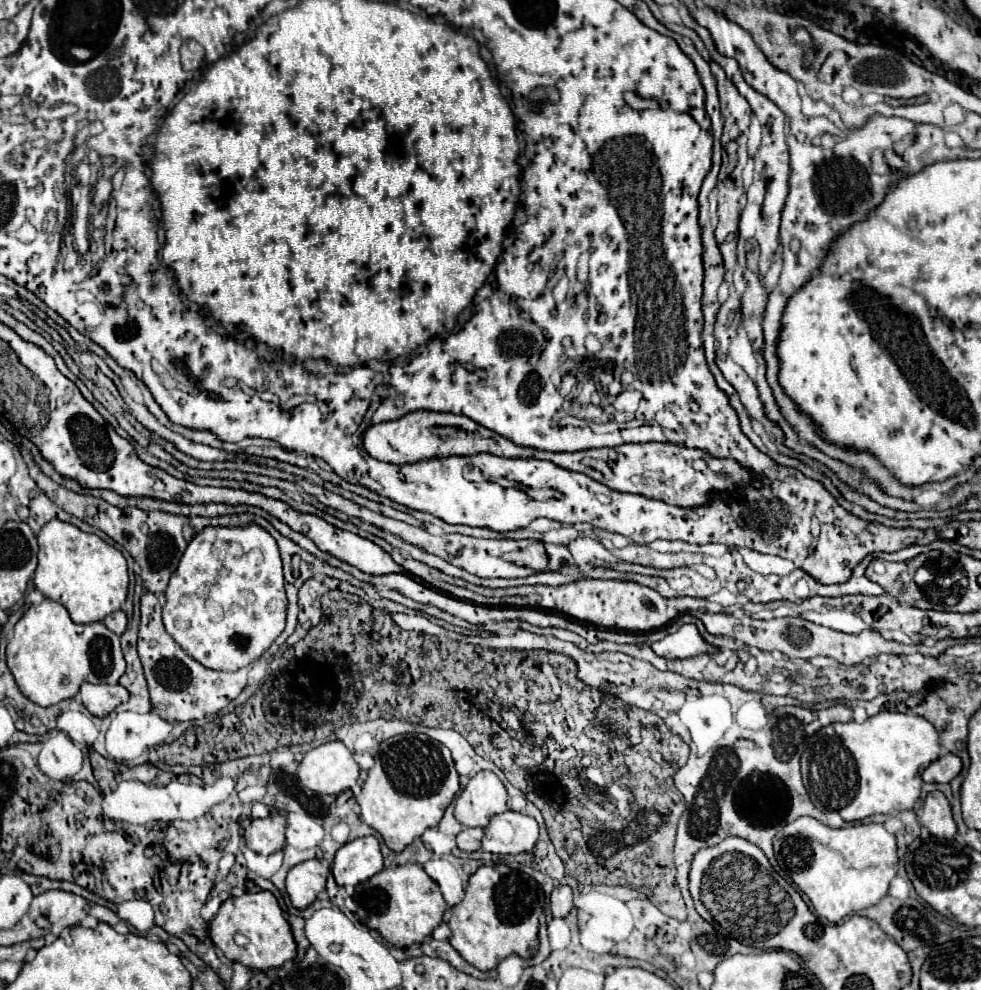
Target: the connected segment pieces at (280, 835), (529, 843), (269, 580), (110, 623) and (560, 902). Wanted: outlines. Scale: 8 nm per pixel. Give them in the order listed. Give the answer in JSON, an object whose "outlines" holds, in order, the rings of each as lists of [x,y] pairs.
{"outlines":[[[[272,810],[266,818],[250,822],[244,830],[244,840],[250,850],[258,854],[272,854],[284,846],[284,830],[286,818],[278,810]]],[[[502,812],[492,816],[484,828],[482,850],[492,854],[530,852],[538,840],[538,824],[534,818],[520,812]]],[[[258,524],[206,526],[186,546],[166,588],[162,618],[166,632],[202,666],[212,670],[240,670],[256,662],[282,634],[286,622],[286,592],[282,558],[276,540]]],[[[122,610],[112,612],[112,614],[108,614],[108,616],[104,618],[104,624],[106,624],[114,634],[120,636],[120,634],[126,630],[126,614],[124,614]]],[[[558,884],[552,890],[550,908],[552,908],[554,916],[560,916],[560,918],[568,916],[568,912],[572,910],[572,888],[568,884]]]]}

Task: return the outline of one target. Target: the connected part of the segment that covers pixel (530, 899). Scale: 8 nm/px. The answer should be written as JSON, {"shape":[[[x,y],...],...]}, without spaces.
{"shape":[[[506,864],[480,866],[470,876],[464,900],[452,908],[452,918],[448,922],[452,930],[450,944],[462,954],[466,962],[476,966],[478,970],[492,970],[498,966],[500,960],[504,960],[510,954],[520,954],[522,958],[530,958],[538,950],[538,918],[542,914],[542,908],[544,908],[544,890],[532,876],[520,870],[512,870]]]}

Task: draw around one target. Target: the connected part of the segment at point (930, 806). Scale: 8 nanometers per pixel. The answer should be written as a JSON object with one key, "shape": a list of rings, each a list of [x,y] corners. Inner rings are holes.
{"shape":[[[930,792],[924,800],[924,810],[920,816],[920,824],[938,838],[954,838],[956,836],[956,824],[952,818],[950,804],[942,792]]]}

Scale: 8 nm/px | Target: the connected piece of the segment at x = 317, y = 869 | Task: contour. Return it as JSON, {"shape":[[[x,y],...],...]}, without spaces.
{"shape":[[[306,860],[296,864],[286,878],[286,890],[290,892],[290,900],[294,908],[310,906],[316,896],[324,890],[330,868],[326,868],[320,860]]]}

